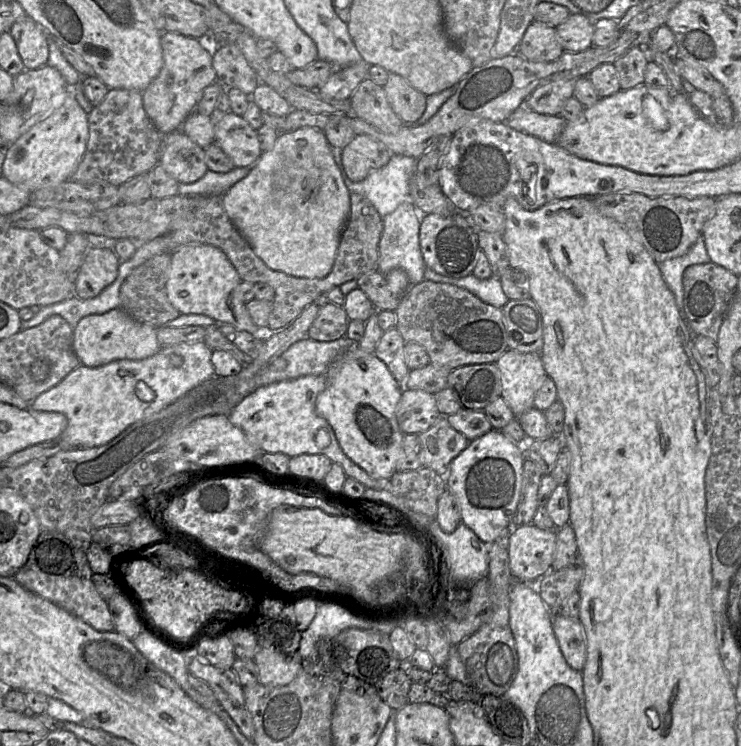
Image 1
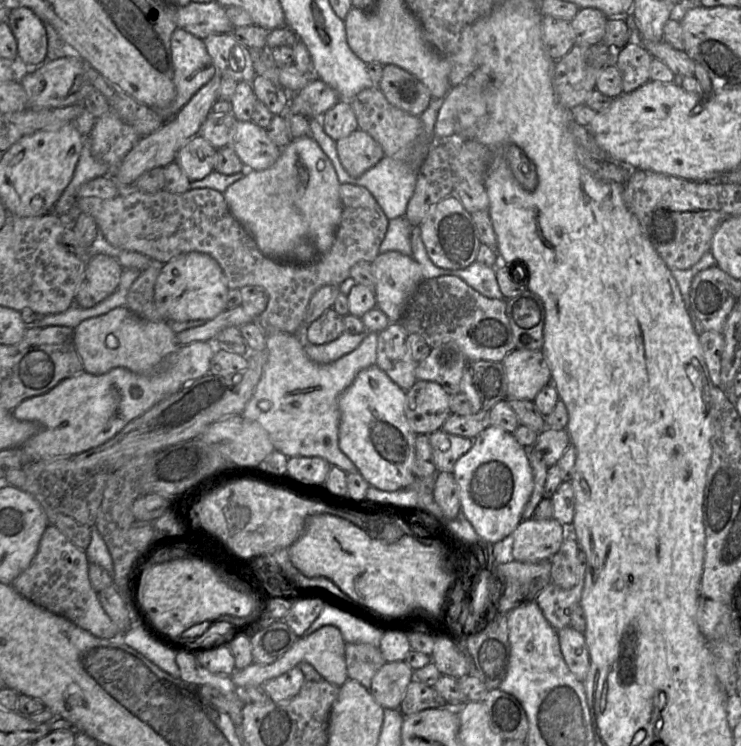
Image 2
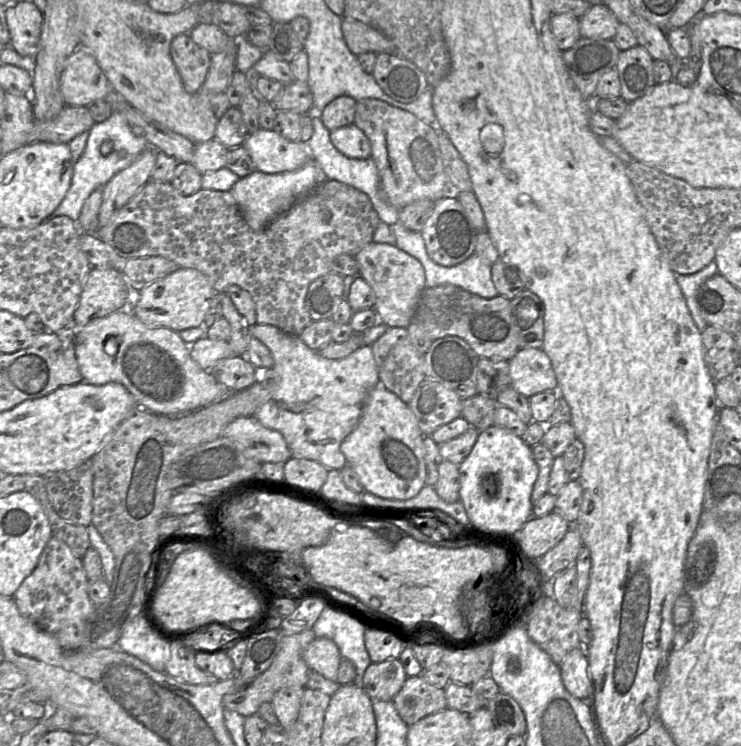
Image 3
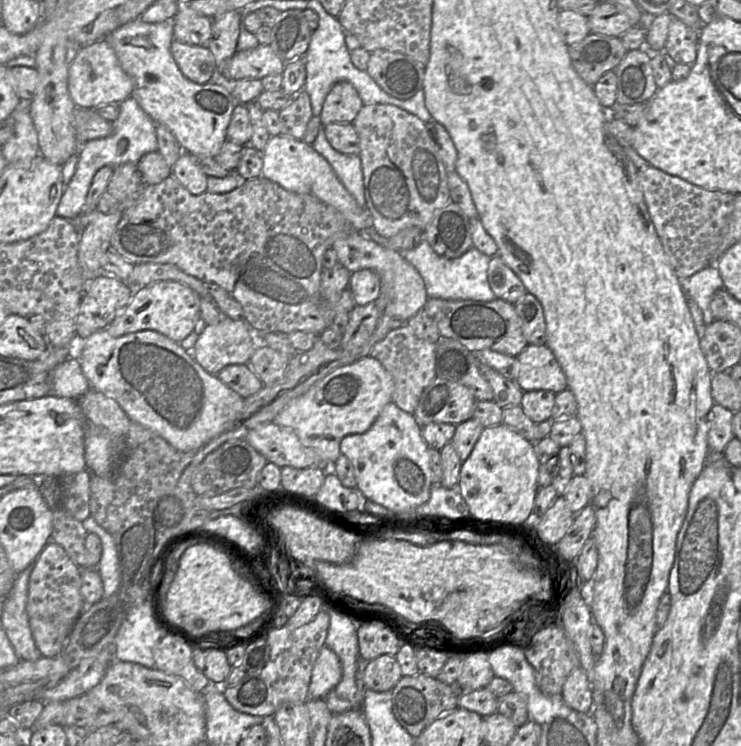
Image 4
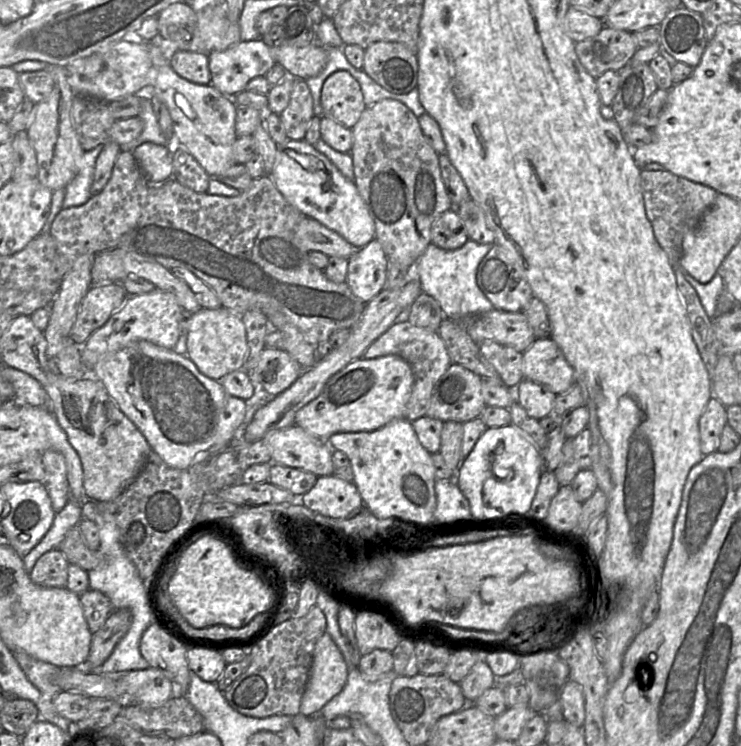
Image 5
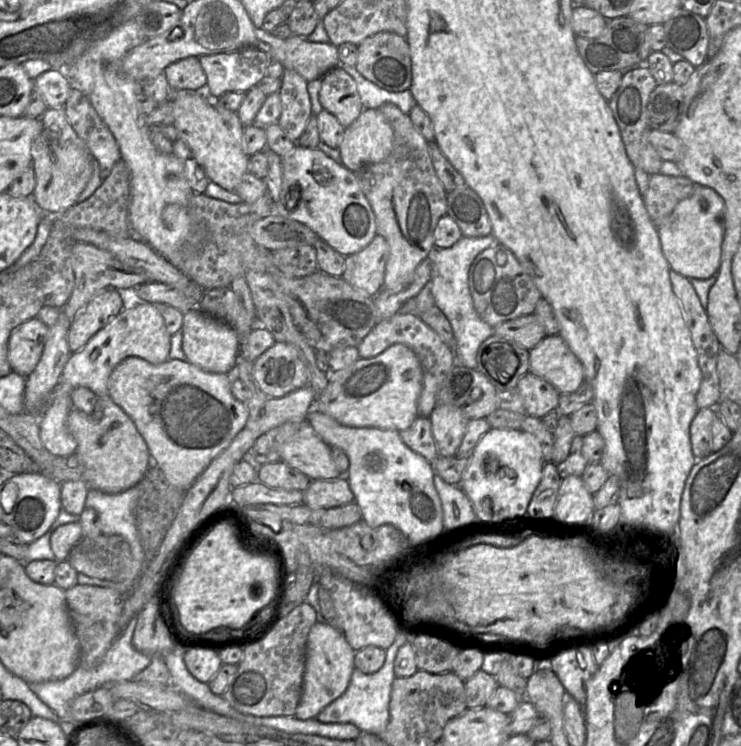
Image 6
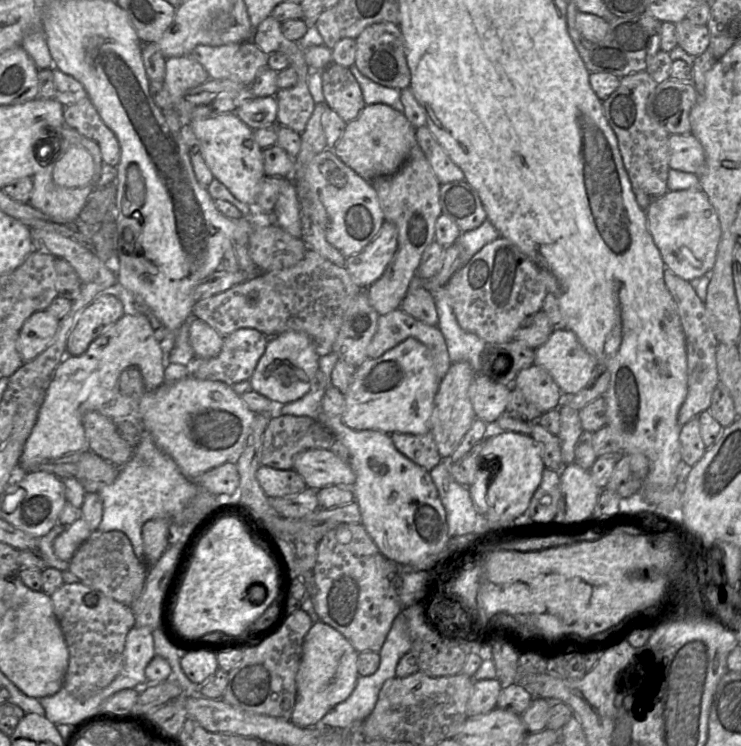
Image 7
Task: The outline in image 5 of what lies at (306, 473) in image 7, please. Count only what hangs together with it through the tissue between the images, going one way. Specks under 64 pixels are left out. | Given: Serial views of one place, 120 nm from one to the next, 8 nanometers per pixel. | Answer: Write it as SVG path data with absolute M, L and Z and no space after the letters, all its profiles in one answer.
M299 426L271 430L262 440L270 449L273 463L308 471L317 477L334 474L333 450L328 442Z

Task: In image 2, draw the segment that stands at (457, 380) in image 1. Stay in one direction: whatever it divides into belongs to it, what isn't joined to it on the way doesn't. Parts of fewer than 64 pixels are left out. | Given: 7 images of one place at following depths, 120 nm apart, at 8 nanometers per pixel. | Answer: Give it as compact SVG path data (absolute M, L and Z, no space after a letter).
M477 360L469 362L467 369L481 400L482 413L488 413L496 403L506 399L506 375L501 362Z

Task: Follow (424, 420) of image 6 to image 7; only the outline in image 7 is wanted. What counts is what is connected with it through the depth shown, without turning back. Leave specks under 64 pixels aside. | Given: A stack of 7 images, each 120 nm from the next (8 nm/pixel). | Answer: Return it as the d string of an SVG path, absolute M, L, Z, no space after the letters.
M431 432L423 435L393 433L390 437L400 453L428 472L443 460Z

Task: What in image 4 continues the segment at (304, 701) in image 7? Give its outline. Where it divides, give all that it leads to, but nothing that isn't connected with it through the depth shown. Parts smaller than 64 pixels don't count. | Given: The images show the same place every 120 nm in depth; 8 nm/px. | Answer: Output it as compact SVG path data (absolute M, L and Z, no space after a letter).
M323 646L312 669L308 688L308 699L324 698L334 690L342 677L338 656L327 646Z

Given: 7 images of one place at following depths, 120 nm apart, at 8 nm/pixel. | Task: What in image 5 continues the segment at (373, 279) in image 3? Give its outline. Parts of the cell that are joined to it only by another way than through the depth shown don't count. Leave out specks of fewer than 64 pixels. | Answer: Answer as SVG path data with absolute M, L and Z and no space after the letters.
M305 217L295 227L295 235L299 239L300 248L303 251L319 251L328 257L336 256L348 259L356 250L360 249L310 217Z

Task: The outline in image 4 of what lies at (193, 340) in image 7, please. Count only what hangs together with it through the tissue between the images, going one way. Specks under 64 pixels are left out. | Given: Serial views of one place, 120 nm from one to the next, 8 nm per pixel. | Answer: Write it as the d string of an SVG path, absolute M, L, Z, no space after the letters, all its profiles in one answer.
M222 316L215 325L206 325L193 347L192 357L203 369L217 375L221 369L232 364L248 364L257 346L257 337L244 319Z

